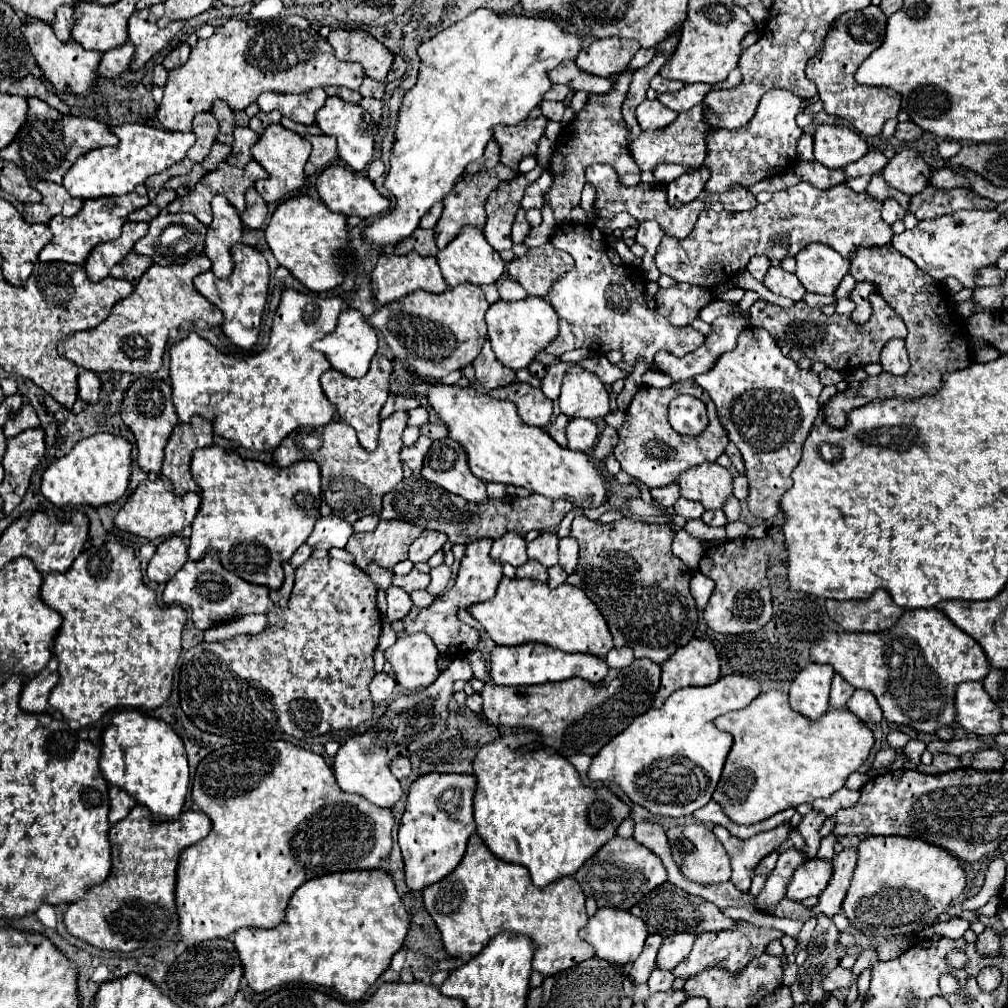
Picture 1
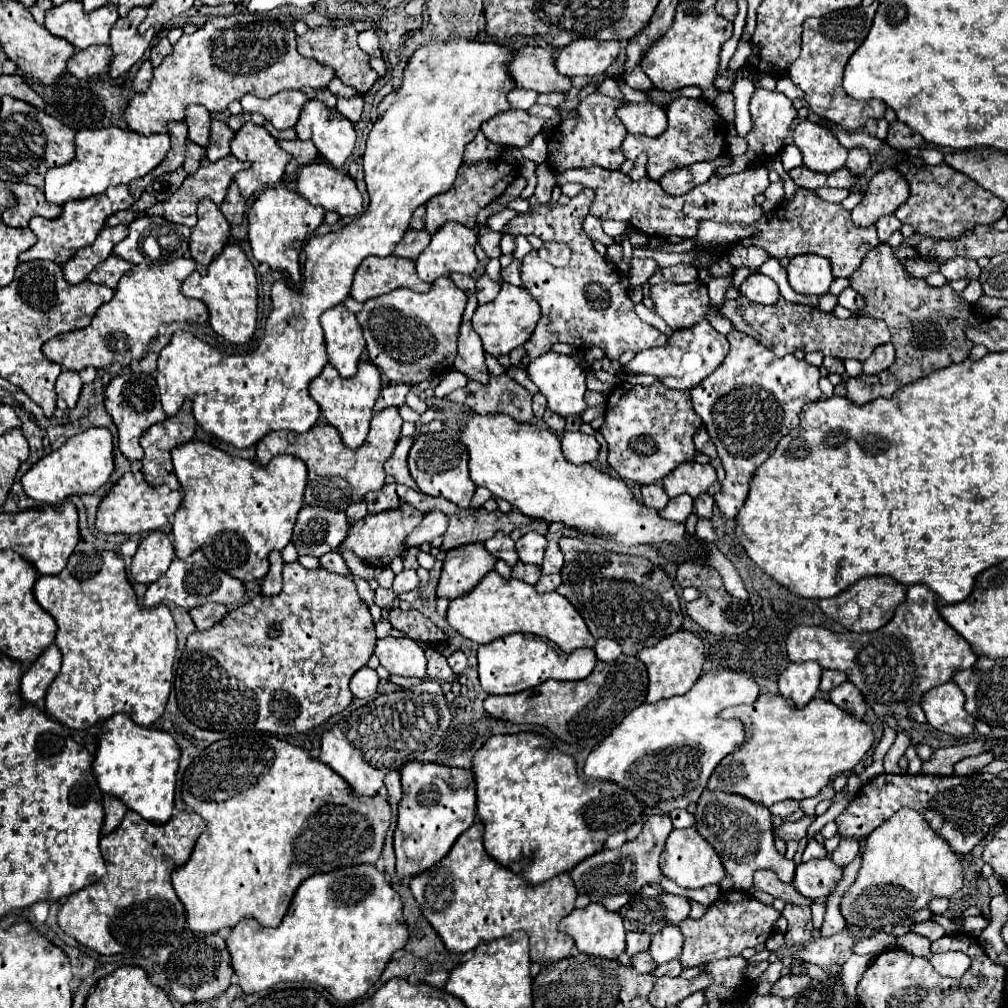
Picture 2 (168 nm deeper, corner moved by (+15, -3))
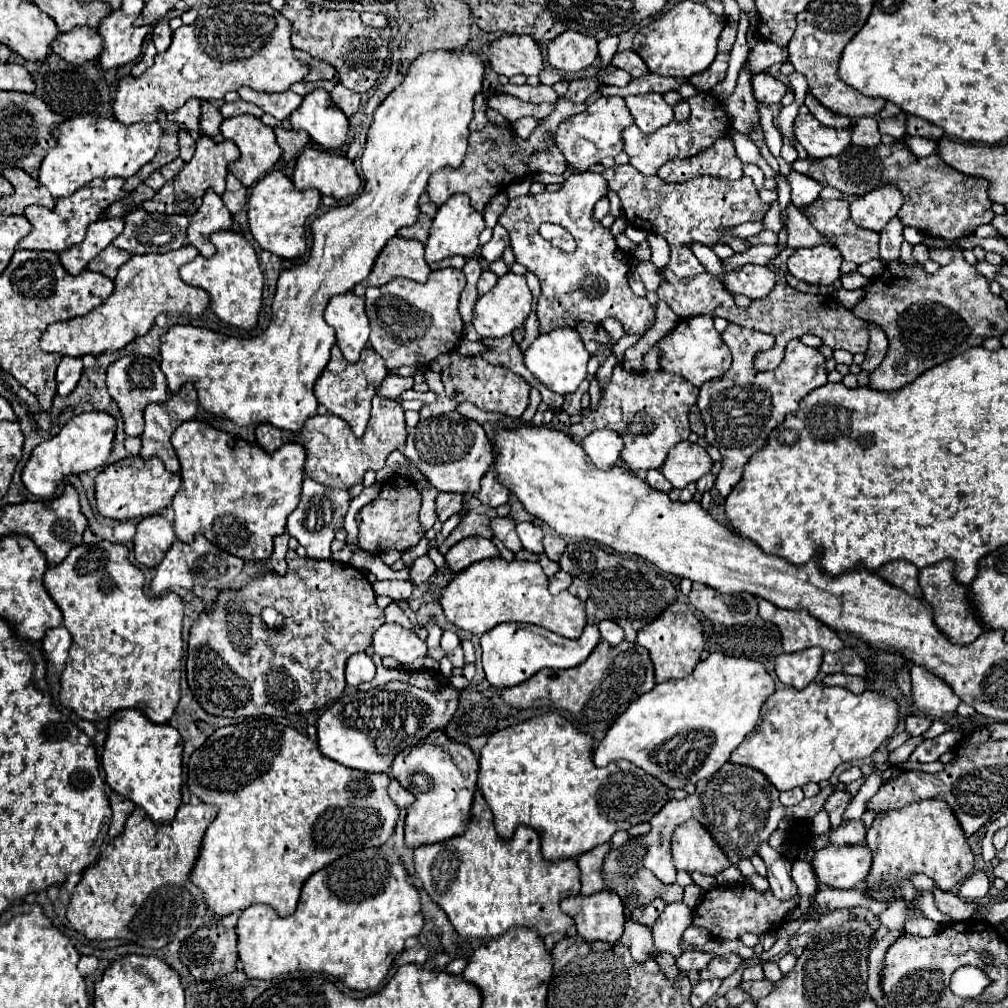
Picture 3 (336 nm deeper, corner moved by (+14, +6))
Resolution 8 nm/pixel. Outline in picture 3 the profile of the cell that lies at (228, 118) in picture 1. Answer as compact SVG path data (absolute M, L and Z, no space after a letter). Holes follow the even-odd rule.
M189 99L183 107L179 107L173 113L167 113L167 119L177 123L179 129L185 129L193 139L199 139L199 115L201 115L201 101Z

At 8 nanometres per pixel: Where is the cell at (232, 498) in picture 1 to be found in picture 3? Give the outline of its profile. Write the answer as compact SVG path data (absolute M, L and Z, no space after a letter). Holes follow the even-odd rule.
M197 419L181 423L171 443L181 461L181 489L171 503L177 537L189 543L195 533L203 533L213 545L245 561L269 559L273 537L285 533L285 517L301 495L305 447L285 443L269 455L259 445Z

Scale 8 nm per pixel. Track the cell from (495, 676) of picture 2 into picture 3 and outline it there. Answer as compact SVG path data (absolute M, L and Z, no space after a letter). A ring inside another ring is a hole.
M501 623L487 633L481 635L481 651L483 651L483 669L487 681L497 689L507 689L527 681L539 669L569 669L585 661L589 653L597 647L601 635L595 625L587 625L579 639L561 639L559 643L551 643L547 637L537 635L529 629L521 629L517 623Z

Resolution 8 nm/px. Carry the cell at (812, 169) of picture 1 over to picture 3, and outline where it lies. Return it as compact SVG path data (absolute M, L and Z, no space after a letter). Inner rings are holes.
M903 141L893 145L875 145L875 147L859 147L849 145L837 157L827 159L797 159L793 163L797 173L813 177L821 185L835 187L843 195L865 195L879 185L893 183L905 199L905 205L899 211L899 219L903 225L919 229L923 235L941 237L941 239L961 239L971 235L979 225L991 223L993 211L991 201L987 197L987 181L963 175L953 167L945 165L941 157L917 157L913 155Z

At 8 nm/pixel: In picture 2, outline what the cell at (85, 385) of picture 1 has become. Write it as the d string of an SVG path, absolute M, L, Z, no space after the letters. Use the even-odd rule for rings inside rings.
M62 370L62 374L56 380L56 392L66 402L68 408L74 408L80 398L80 392L82 392L82 382L80 382L78 372Z

